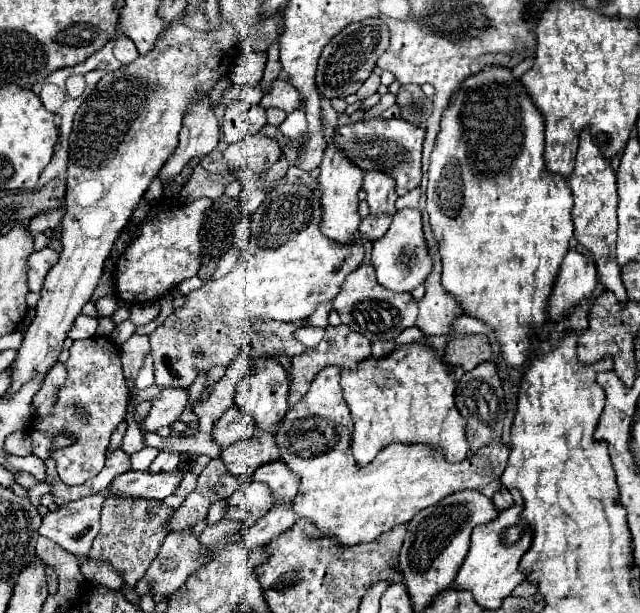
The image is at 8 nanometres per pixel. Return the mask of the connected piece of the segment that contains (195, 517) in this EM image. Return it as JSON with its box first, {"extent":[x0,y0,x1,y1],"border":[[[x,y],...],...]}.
{"extent":[165,460,239,532],"border":[[[211,460],[207,468],[199,474],[195,490],[185,498],[185,502],[173,510],[165,522],[167,532],[185,532],[199,520],[205,520],[211,504],[227,500],[239,488],[239,478],[225,470],[221,460]]]}

